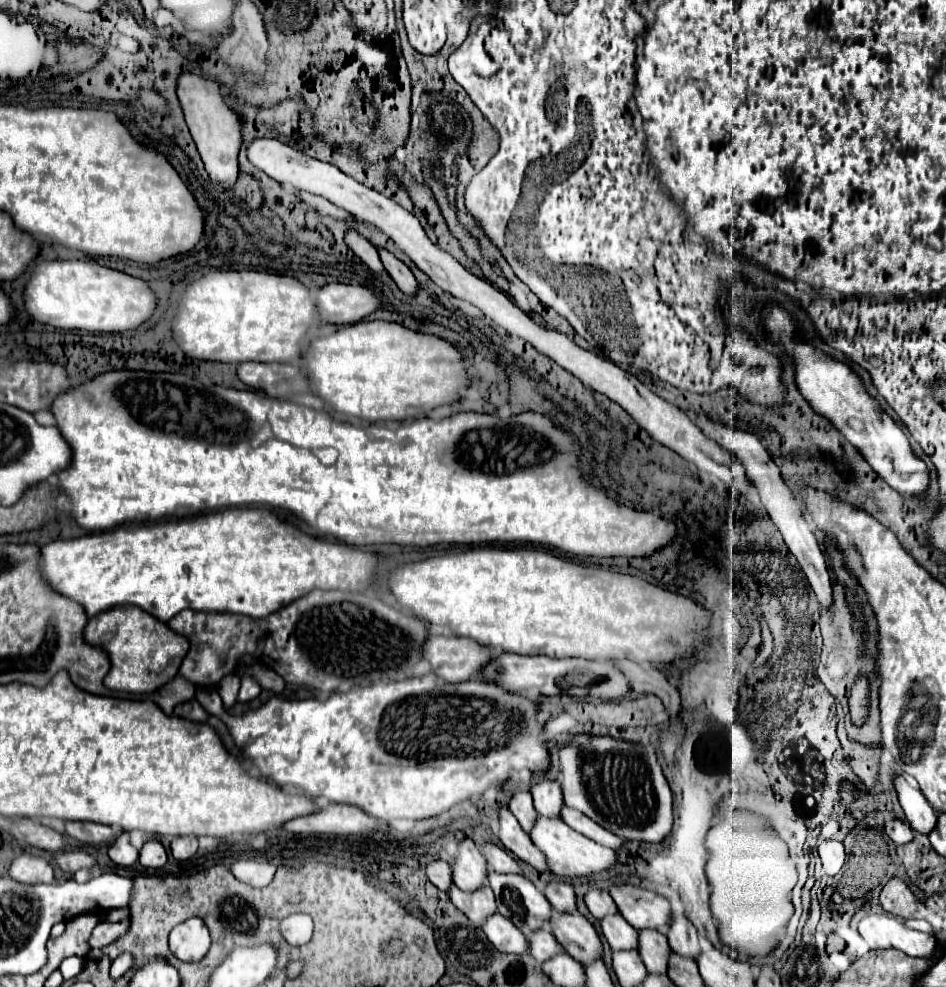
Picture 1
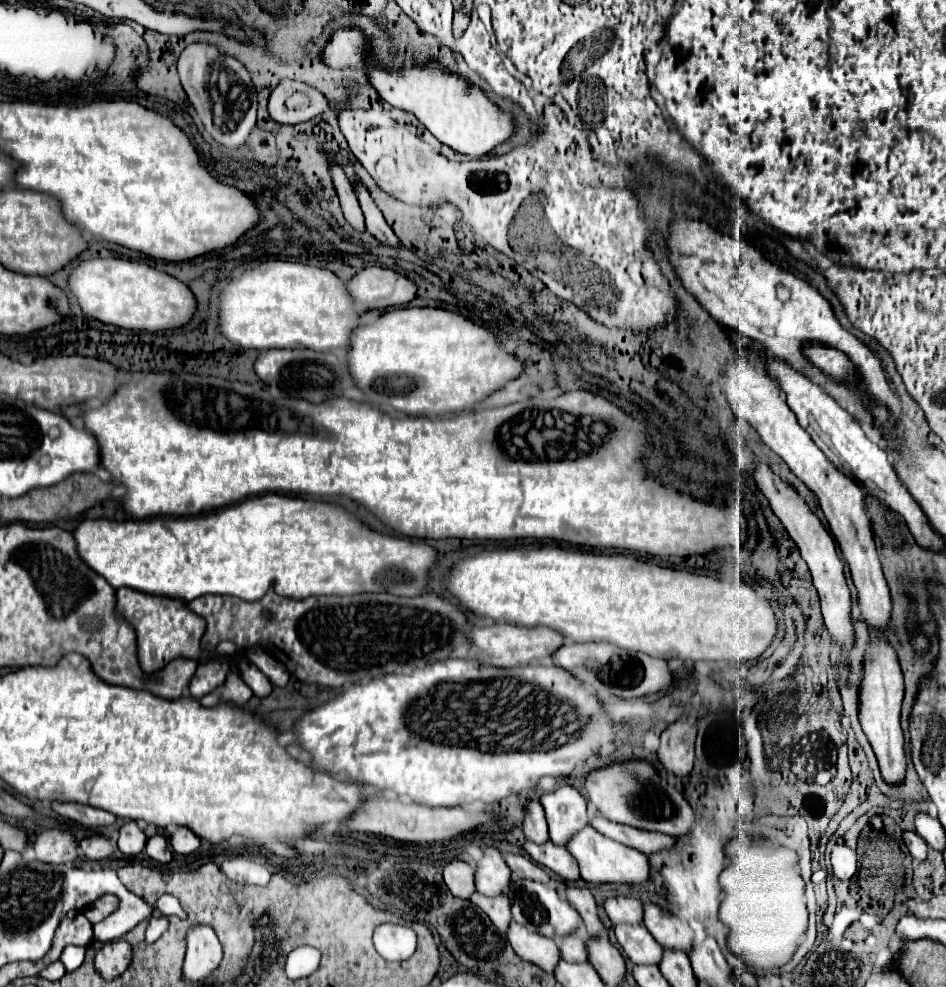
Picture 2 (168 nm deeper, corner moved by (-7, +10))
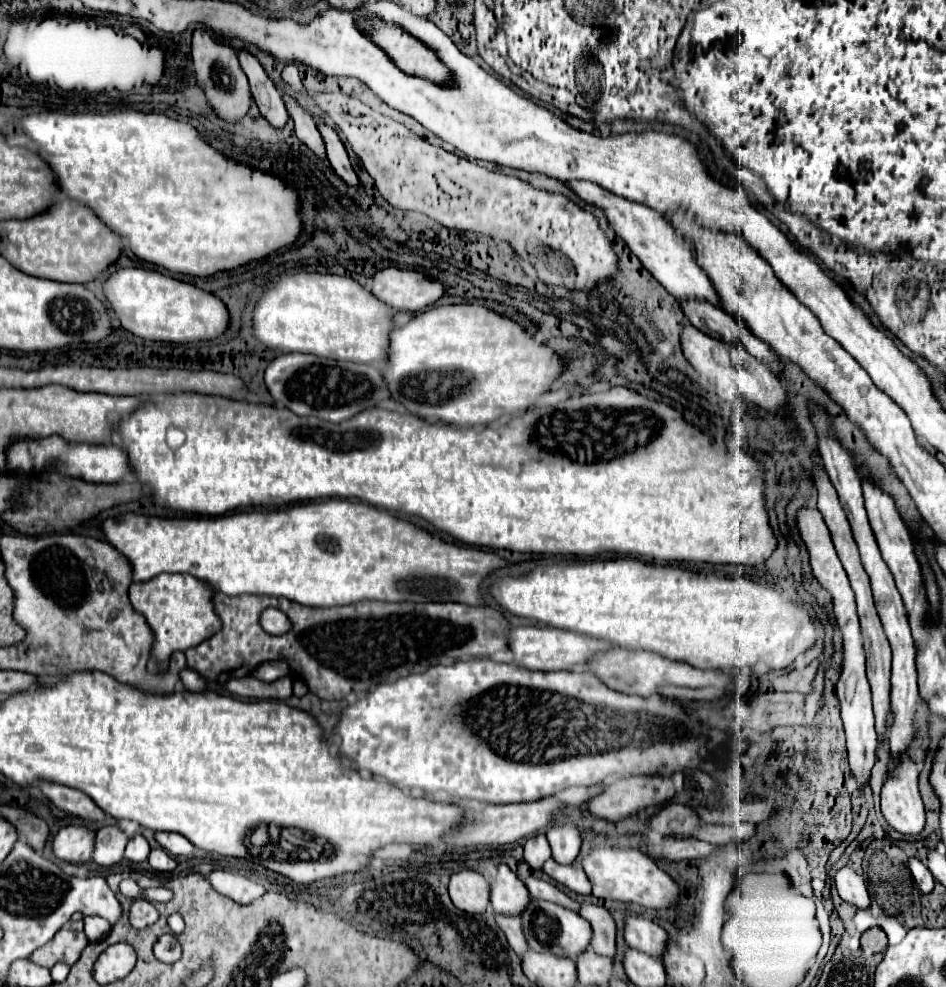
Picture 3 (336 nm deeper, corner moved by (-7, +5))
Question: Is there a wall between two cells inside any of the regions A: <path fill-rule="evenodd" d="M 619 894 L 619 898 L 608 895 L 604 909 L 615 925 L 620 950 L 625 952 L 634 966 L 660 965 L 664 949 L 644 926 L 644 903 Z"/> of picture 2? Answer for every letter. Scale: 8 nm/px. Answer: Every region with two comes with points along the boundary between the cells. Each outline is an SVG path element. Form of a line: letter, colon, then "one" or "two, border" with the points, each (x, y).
A: two, border (643, 924), (623, 922), (615, 925)

